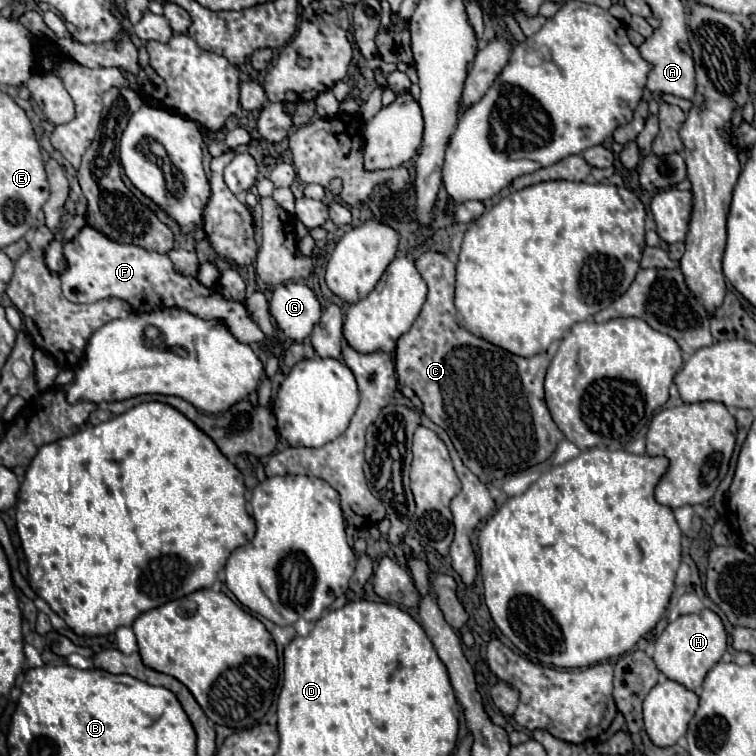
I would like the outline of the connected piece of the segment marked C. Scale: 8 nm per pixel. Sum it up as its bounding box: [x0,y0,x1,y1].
[398,251,564,483]

